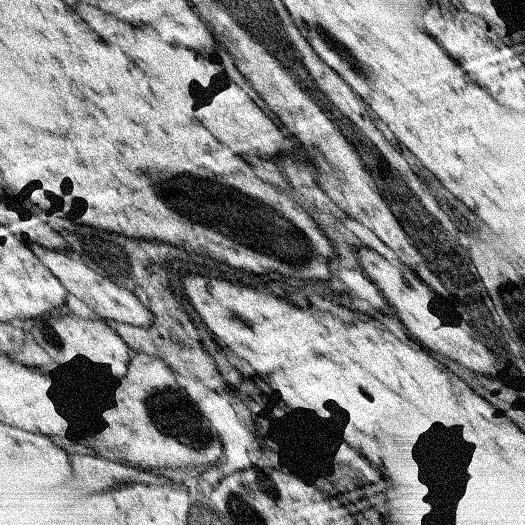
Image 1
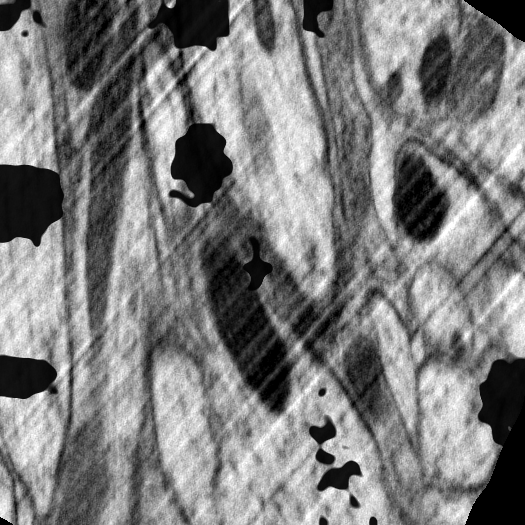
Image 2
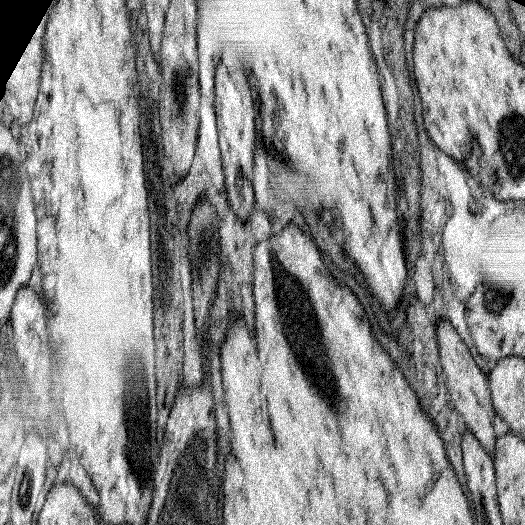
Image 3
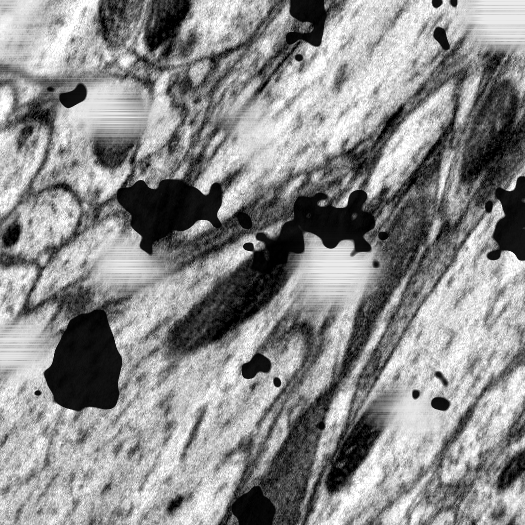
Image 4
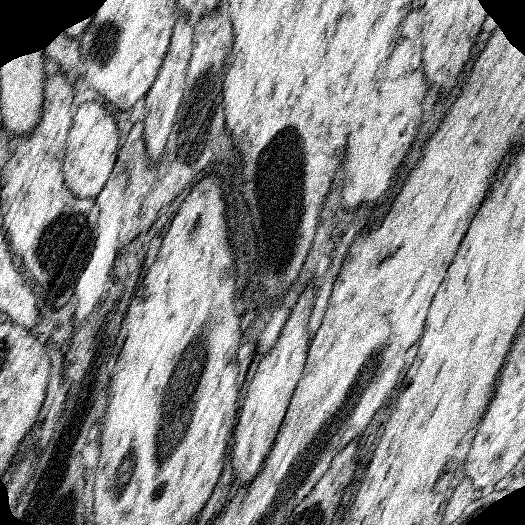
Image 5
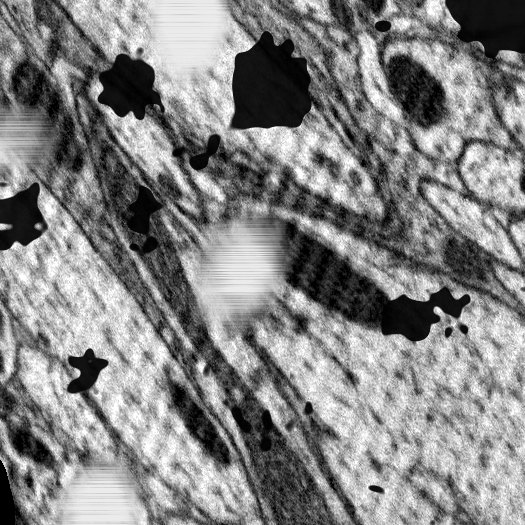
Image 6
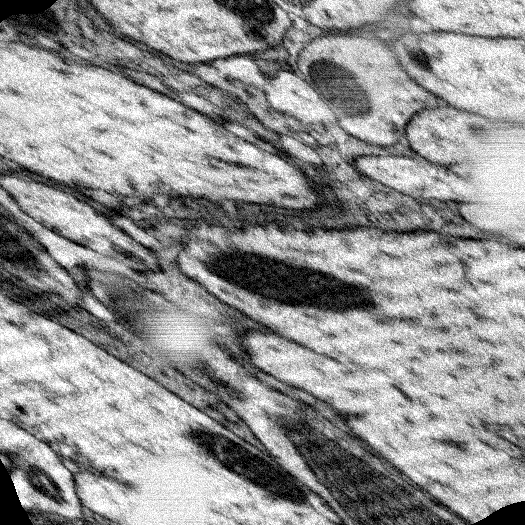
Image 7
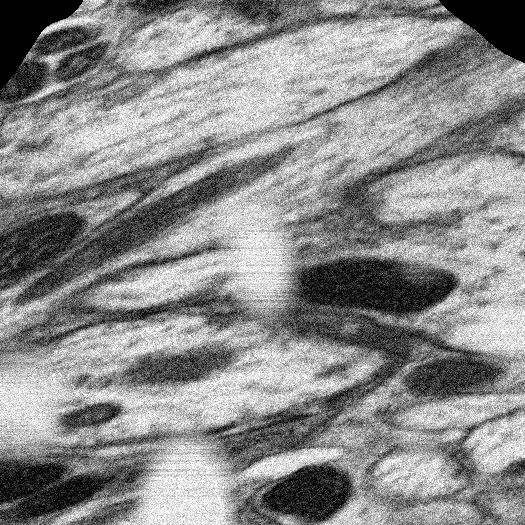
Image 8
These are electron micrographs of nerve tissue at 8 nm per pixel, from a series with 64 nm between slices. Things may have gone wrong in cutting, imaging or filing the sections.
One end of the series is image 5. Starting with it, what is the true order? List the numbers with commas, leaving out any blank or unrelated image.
5, 8, 2, 1, 6, 4, 7, 3

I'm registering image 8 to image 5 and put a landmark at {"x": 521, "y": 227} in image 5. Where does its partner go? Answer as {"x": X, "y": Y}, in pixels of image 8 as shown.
{"x": 373, "y": 44}

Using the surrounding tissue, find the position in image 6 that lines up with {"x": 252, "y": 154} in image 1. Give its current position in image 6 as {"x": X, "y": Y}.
{"x": 304, "y": 336}

